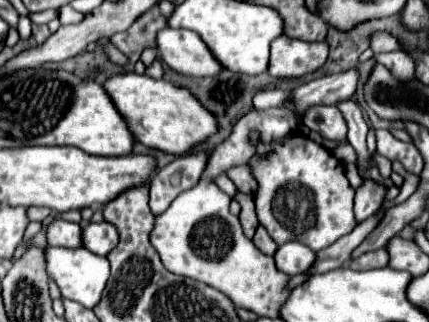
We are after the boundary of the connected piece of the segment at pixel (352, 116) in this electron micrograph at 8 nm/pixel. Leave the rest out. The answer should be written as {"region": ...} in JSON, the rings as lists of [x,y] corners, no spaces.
{"region":[[[350,97],[350,99],[344,99],[344,101],[338,101],[336,107],[342,111],[344,115],[344,121],[348,125],[348,141],[350,145],[356,149],[358,157],[360,157],[360,167],[368,167],[368,157],[370,153],[366,151],[366,135],[368,135],[368,123],[364,119],[364,113],[362,109],[358,107],[358,103]]]}

